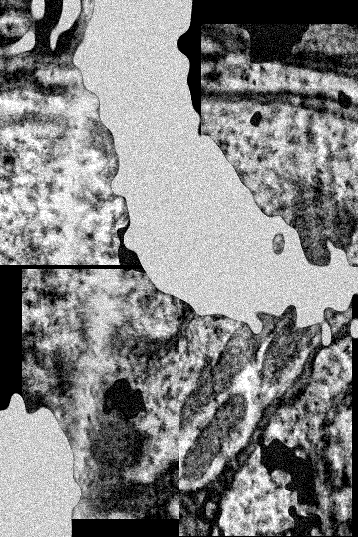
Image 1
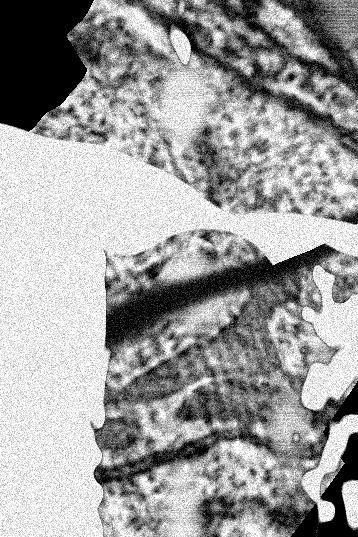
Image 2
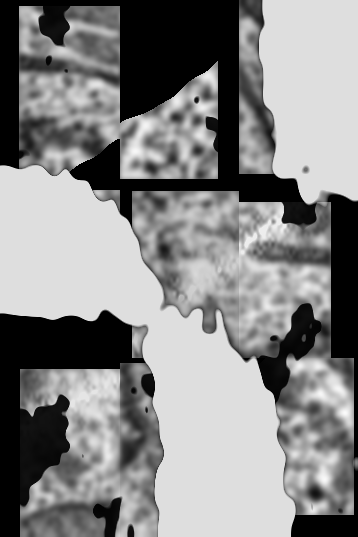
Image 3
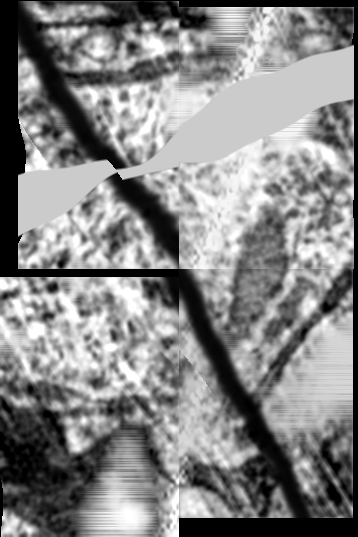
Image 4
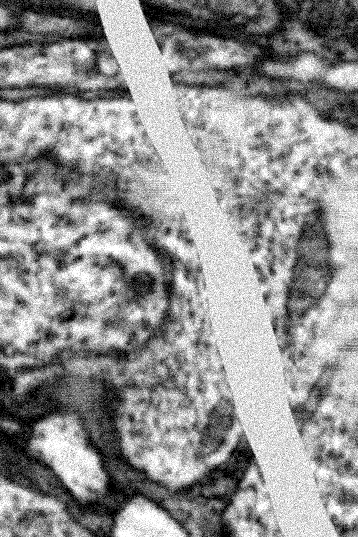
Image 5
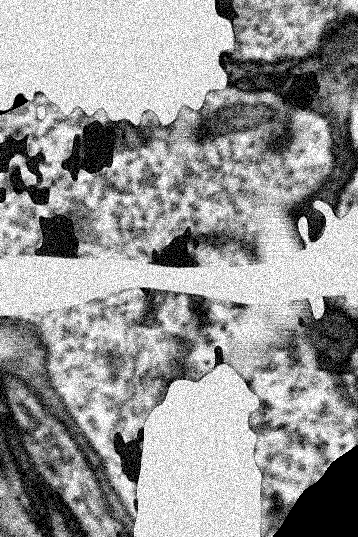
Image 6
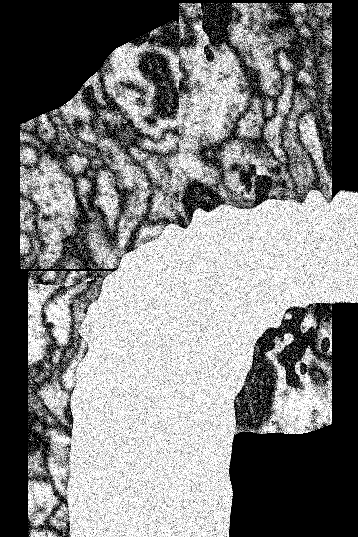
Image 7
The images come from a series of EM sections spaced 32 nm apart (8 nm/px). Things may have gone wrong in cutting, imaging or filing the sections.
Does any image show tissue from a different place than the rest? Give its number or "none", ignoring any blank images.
7

